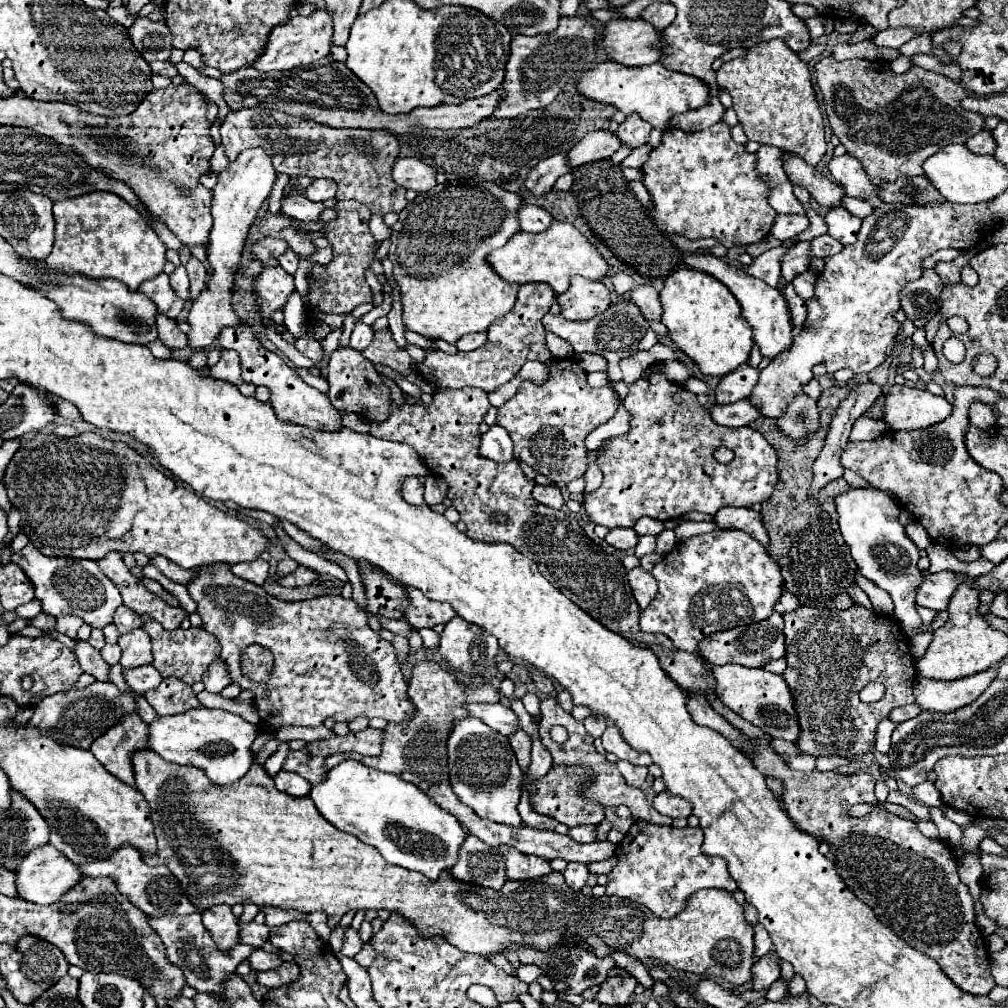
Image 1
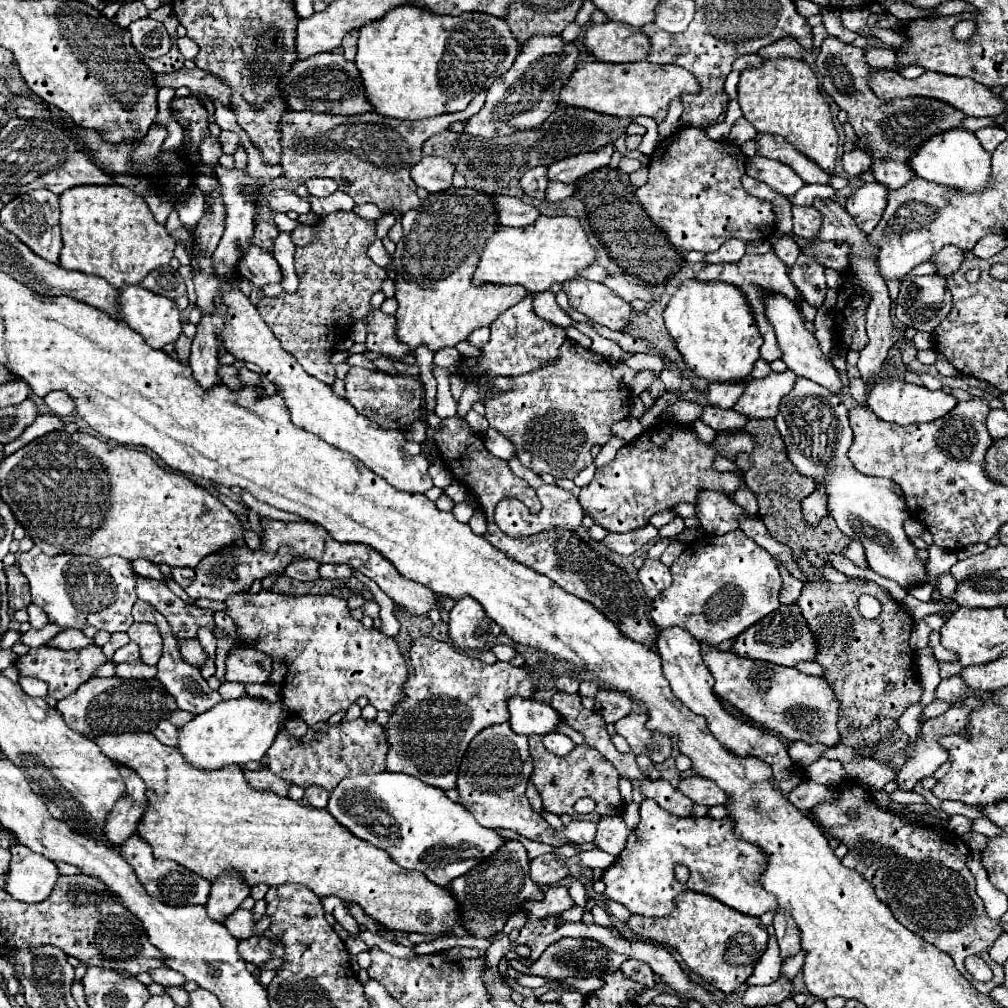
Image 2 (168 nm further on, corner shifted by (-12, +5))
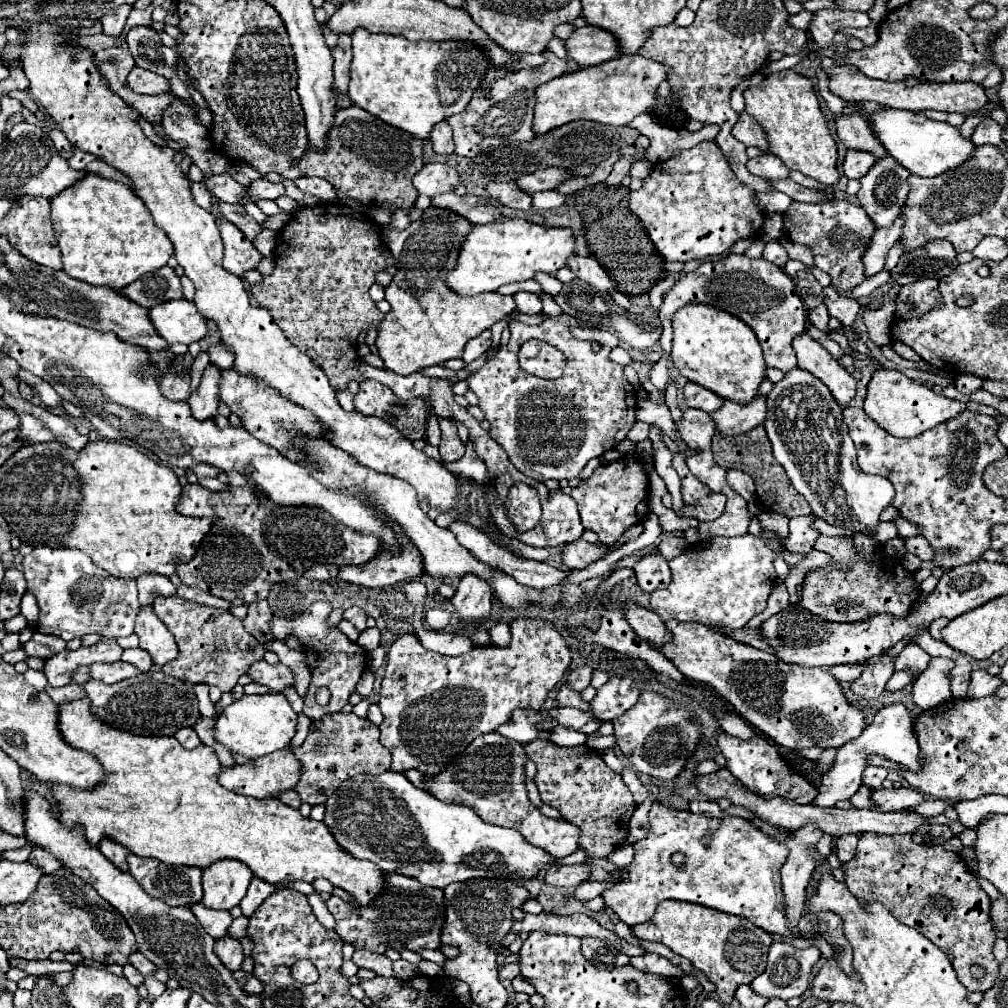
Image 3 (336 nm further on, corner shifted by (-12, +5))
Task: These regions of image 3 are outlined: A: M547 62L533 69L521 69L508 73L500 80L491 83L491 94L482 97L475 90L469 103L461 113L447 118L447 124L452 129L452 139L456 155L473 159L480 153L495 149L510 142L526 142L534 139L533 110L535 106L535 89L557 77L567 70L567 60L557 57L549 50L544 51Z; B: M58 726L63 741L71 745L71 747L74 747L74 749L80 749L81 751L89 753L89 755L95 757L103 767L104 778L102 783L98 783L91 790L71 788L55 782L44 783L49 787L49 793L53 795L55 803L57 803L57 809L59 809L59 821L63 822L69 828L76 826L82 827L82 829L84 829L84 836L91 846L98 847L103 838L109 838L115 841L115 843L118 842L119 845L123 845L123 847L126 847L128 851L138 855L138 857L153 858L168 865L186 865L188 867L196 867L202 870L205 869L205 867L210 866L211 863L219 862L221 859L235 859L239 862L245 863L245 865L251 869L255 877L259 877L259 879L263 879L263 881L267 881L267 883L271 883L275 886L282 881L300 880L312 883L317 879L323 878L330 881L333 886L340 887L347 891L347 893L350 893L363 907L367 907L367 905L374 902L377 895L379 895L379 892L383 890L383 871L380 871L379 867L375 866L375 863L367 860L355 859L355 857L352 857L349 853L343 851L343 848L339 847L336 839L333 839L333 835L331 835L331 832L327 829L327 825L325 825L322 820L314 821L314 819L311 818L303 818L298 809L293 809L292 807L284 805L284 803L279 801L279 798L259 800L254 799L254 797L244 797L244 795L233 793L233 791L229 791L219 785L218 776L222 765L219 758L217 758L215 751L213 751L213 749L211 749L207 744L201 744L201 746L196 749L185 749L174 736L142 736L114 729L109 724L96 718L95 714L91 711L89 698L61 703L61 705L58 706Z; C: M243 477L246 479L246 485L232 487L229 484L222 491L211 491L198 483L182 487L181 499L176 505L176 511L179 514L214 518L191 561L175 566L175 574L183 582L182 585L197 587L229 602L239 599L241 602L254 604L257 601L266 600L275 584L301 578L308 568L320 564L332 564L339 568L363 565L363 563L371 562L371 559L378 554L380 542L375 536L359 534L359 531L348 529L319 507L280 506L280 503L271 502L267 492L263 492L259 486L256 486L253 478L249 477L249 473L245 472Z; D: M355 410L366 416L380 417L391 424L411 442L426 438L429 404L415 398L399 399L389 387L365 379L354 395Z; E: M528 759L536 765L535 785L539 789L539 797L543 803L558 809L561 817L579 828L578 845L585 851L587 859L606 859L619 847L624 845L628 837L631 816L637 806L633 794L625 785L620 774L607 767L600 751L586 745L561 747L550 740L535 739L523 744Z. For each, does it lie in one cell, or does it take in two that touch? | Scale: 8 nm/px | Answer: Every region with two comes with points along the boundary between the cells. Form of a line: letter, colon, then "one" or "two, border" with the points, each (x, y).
A: one
B: one
C: one
D: one
E: one

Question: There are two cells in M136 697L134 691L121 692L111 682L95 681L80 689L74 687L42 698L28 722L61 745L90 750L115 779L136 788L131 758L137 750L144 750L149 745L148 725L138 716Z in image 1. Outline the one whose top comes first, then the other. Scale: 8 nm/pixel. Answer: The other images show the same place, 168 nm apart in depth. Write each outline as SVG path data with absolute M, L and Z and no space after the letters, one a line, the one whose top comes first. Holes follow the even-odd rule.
M95 681L93 684L67 692L60 692L42 698L33 709L31 725L38 726L43 735L48 734L61 745L75 746L90 750L93 742L104 732L119 724L124 717L138 715L136 706L137 694L121 692L115 684L108 681Z
M129 715L124 717L124 720L119 724L104 732L100 738L97 738L91 745L90 751L95 759L106 768L107 772L115 776L115 779L121 780L131 788L136 788L131 758L133 753L137 750L144 750L148 745L149 729L147 723L138 715Z

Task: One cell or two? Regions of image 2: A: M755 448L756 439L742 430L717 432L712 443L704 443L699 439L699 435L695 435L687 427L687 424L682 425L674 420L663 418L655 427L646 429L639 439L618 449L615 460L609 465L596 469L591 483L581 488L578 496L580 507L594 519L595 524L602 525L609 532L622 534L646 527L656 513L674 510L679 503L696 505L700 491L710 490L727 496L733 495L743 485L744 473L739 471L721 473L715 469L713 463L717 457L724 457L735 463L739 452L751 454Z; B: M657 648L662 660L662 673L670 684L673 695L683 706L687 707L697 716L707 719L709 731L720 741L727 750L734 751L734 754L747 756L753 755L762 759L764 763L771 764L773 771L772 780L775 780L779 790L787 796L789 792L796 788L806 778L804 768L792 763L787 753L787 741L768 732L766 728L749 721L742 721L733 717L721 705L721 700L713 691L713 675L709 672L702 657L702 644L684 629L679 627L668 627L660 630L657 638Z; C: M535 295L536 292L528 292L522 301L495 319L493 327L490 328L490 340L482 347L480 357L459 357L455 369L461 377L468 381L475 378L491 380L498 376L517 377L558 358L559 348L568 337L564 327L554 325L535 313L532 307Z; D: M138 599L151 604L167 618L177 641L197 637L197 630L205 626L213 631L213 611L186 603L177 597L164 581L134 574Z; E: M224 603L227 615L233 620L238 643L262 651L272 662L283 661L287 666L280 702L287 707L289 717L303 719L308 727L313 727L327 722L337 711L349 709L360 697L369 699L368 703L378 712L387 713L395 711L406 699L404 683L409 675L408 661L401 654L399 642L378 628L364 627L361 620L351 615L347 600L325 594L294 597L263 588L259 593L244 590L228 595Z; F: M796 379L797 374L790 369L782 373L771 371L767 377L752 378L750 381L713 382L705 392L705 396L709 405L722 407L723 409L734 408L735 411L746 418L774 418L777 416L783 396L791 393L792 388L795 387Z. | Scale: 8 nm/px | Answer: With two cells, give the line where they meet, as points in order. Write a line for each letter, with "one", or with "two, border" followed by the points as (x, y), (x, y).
A: one
B: one
C: one
D: one
E: one
F: two, border (749, 381), (741, 394), (734, 407)

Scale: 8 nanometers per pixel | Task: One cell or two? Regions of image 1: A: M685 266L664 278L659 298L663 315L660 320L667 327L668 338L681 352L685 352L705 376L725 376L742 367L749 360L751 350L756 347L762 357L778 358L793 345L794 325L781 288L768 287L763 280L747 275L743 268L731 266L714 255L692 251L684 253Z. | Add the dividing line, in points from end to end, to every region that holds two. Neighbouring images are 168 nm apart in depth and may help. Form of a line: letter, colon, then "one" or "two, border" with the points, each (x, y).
A: two, border (685, 266), (712, 275), (728, 289), (740, 307), (742, 317), (751, 328), (754, 346)

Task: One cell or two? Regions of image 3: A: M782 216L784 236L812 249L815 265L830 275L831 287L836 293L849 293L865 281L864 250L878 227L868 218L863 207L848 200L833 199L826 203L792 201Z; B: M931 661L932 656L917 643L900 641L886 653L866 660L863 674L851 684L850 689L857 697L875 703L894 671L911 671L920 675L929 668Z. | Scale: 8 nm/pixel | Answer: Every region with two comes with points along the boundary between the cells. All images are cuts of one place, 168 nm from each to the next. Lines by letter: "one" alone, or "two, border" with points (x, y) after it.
A: one
B: two, border (907, 642), (892, 660), (894, 670)

